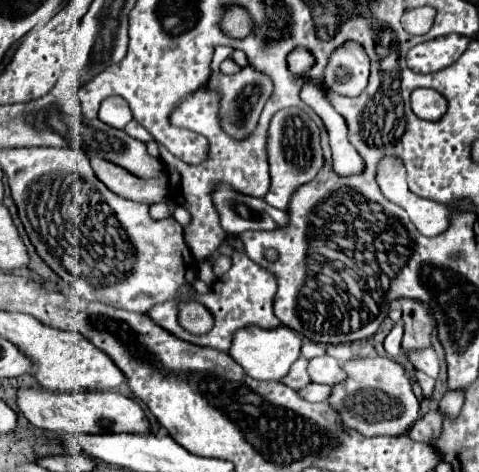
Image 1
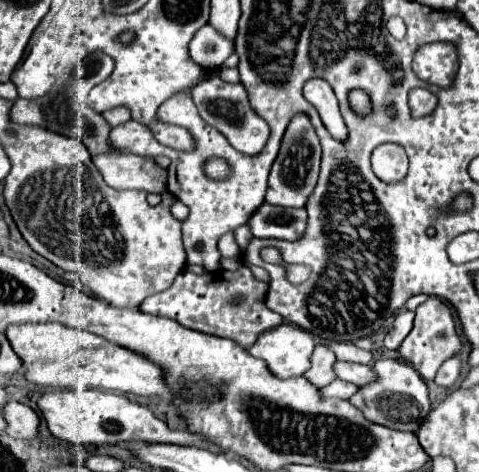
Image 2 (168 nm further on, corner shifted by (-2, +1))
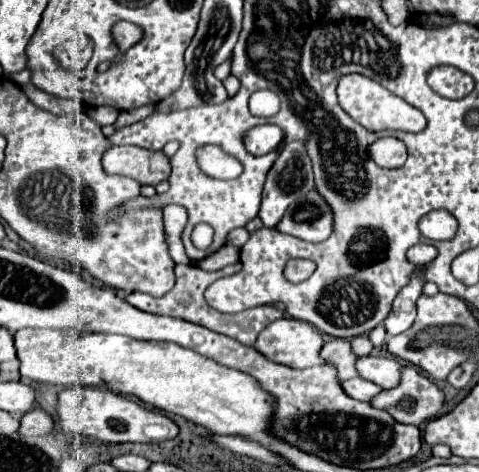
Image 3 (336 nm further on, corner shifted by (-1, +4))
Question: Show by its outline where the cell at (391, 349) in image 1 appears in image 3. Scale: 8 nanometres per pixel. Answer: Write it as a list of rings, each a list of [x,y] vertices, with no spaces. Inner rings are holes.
[[[412,275],[412,281],[398,293],[390,315],[384,319],[384,325],[390,337],[400,335],[412,327],[416,317],[416,301],[422,295],[422,287],[424,283],[416,275]]]

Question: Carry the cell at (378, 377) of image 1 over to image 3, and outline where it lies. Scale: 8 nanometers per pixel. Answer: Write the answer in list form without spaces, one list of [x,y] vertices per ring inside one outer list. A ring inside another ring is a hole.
[[[414,365],[402,367],[402,379],[398,387],[380,391],[370,401],[372,407],[388,411],[396,421],[406,425],[428,423],[436,417],[442,403],[444,393]]]

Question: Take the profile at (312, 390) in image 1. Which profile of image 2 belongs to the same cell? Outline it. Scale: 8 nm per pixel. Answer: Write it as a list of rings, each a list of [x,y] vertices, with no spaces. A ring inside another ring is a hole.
[[[335,380],[329,386],[321,388],[321,394],[331,396],[331,398],[351,398],[357,390],[359,390],[359,386],[355,386],[355,384],[349,384],[345,380]]]

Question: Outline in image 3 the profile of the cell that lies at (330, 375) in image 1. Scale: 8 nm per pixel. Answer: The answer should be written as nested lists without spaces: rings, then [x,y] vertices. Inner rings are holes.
[[[368,355],[356,361],[356,371],[360,377],[376,383],[382,389],[392,389],[400,383],[400,363],[388,357]]]

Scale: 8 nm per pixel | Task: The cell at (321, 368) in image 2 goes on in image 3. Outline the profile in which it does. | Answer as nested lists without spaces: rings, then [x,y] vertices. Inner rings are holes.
[[[330,339],[330,341],[326,341],[322,351],[320,351],[320,357],[328,365],[336,367],[336,373],[338,373],[340,381],[346,381],[346,379],[352,379],[352,377],[358,375],[356,369],[354,369],[354,363],[356,363],[358,357],[352,355],[350,343],[346,339]]]

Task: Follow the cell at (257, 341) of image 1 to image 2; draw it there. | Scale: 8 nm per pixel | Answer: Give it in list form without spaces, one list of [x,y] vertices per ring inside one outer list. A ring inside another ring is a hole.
[[[291,324],[265,330],[249,348],[249,354],[267,362],[269,370],[279,378],[301,376],[311,368],[313,336]]]

